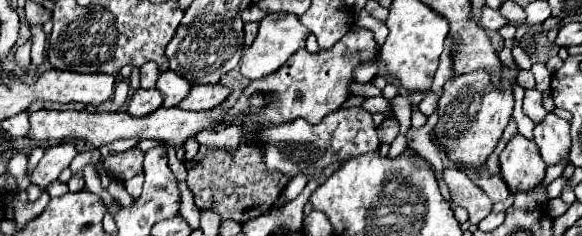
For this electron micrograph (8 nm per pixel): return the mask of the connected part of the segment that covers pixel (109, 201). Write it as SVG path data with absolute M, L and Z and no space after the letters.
M92 164L87 165L83 170L83 177L85 187L89 191L101 196L102 200L105 202L105 206L109 206L109 208L111 208L111 206L113 206L113 198L111 198L111 195L106 189L102 188L100 177L95 166Z

